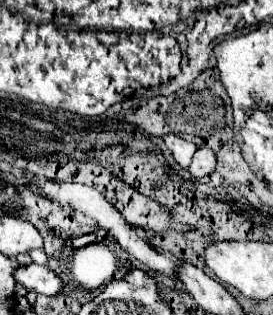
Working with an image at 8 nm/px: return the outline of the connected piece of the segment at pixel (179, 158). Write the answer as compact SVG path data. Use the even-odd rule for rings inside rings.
M172 133L170 135L164 135L164 143L172 151L176 163L186 169L188 167L188 161L192 161L192 153L196 153L196 145L194 143L188 143L182 137L172 135Z

